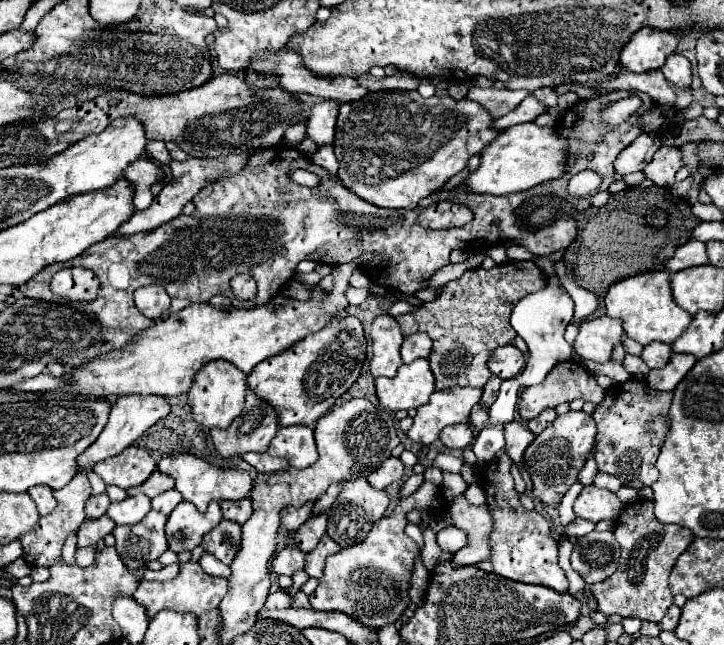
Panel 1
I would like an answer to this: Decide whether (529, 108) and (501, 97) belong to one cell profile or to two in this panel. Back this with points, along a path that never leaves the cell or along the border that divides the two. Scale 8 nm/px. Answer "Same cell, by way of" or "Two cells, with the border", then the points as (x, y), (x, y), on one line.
Two cells, with the border (496, 119), (509, 114), (511, 110), (517, 108), (532, 93)

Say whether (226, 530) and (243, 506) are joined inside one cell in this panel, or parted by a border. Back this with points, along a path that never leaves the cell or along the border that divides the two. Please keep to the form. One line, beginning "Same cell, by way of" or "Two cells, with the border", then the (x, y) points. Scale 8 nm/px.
Two cells, with the border (223, 518), (226, 518), (227, 520), (232, 520), (233, 522), (237, 522), (237, 524), (241, 525)

